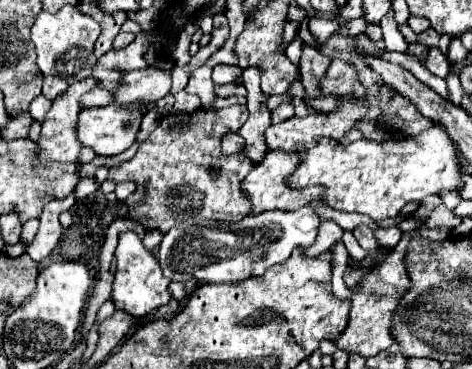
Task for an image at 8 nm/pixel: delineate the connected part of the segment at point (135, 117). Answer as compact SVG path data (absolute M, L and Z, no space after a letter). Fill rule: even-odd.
M139 102L139 104L129 104L127 108L119 106L119 104L109 104L103 108L85 108L79 114L79 122L77 122L77 136L83 142L83 146L91 146L97 154L119 154L123 150L127 150L133 142L135 136L141 128L141 120L145 116L147 110L151 110L153 106Z

